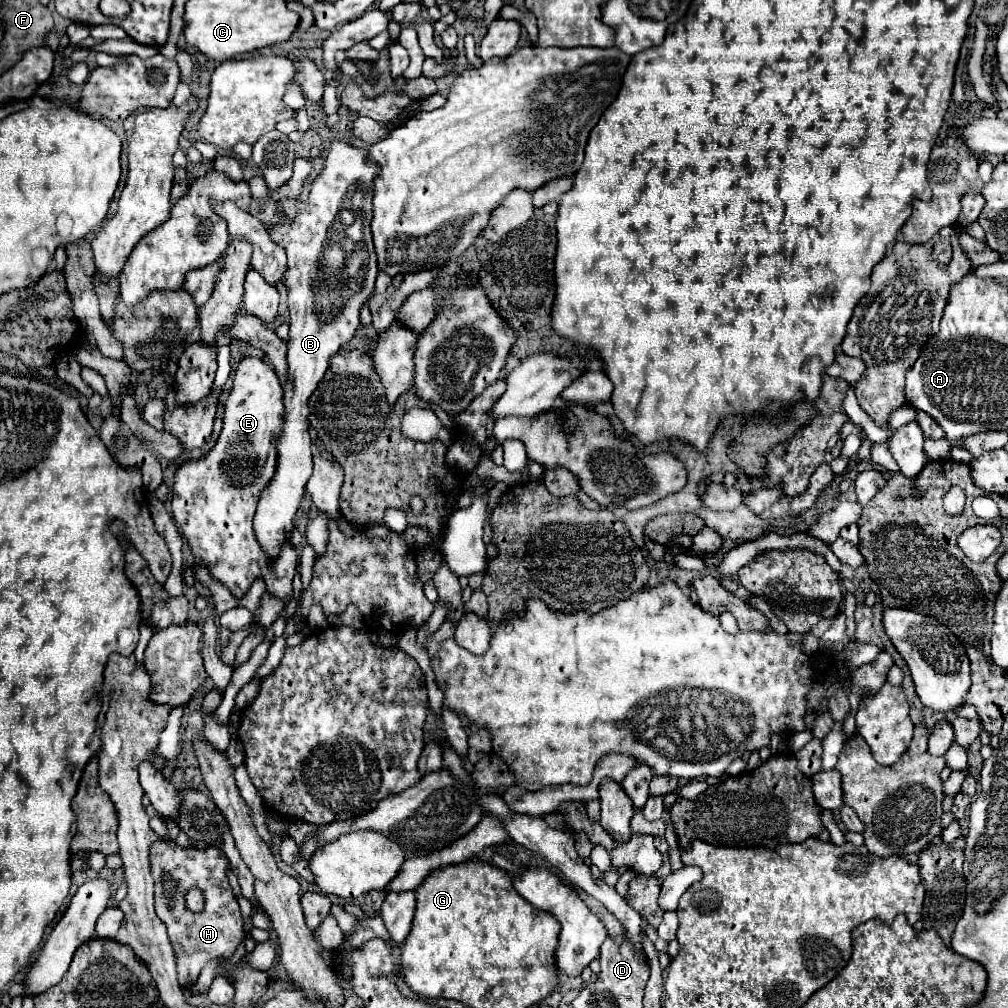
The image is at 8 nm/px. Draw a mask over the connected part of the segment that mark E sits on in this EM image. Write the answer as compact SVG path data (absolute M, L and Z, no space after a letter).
M243 357L237 363L233 375L233 387L225 401L225 415L223 415L223 429L213 445L213 449L199 457L187 459L175 471L175 485L171 495L171 513L179 527L179 531L187 537L191 551L207 565L215 579L229 587L235 597L243 597L255 579L263 579L267 583L267 593L275 595L281 601L291 597L291 583L297 573L297 553L295 547L287 541L283 545L279 557L275 561L267 561L267 553L259 545L255 531L253 531L253 515L257 509L257 501L271 477L275 475L275 461L277 461L277 445L279 433L283 431L283 385L273 369L273 365L265 363L259 357Z

